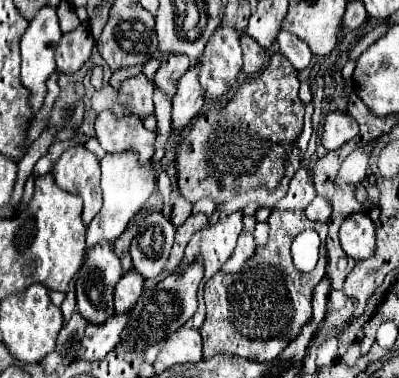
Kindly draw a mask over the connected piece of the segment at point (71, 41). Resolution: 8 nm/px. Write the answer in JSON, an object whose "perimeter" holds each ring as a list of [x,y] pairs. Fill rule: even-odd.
{"perimeter":[[[80,23],[74,31],[64,33],[60,45],[56,49],[56,69],[60,73],[74,73],[78,71],[92,53],[94,37],[86,23]]]}

